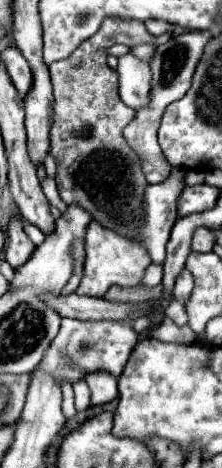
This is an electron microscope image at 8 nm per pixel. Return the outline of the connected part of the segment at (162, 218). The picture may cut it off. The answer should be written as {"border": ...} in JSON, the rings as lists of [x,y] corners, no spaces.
{"border":[[[174,168],[170,178],[158,184],[148,184],[144,188],[144,224],[140,226],[138,234],[144,240],[144,246],[150,252],[154,264],[162,264],[166,258],[166,242],[170,238],[170,230],[176,216],[176,200],[182,192],[182,176],[186,170]]]}

